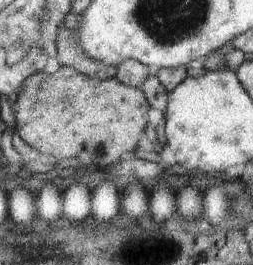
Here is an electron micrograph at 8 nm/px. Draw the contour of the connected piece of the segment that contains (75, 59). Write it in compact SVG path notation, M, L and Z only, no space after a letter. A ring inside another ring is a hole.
M59 27L56 34L56 55L59 64L73 66L81 74L95 78L115 78L116 67L107 67L104 62L89 59L76 44L76 30Z

